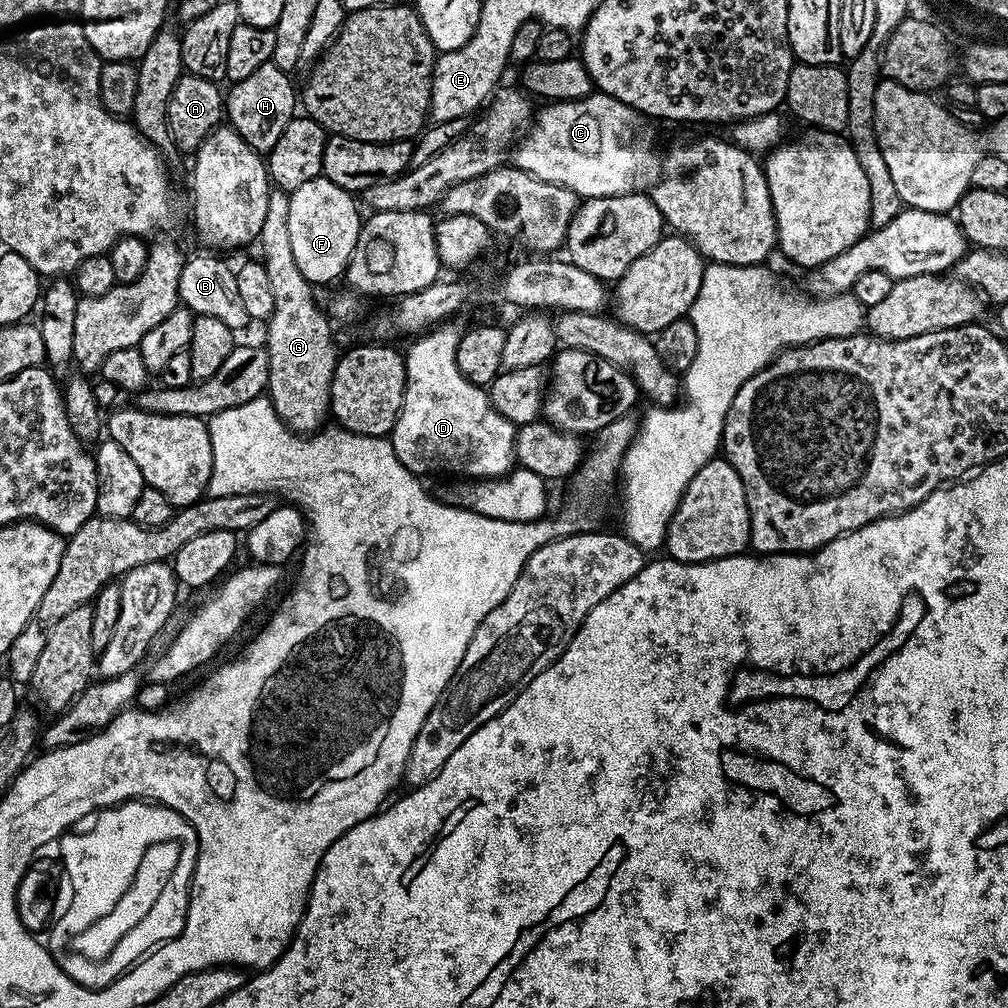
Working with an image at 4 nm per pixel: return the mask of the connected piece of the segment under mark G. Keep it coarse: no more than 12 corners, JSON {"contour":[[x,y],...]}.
{"contour":[[289,193],[258,237],[274,310],[266,395],[287,428],[330,416],[333,325],[290,247]]}

